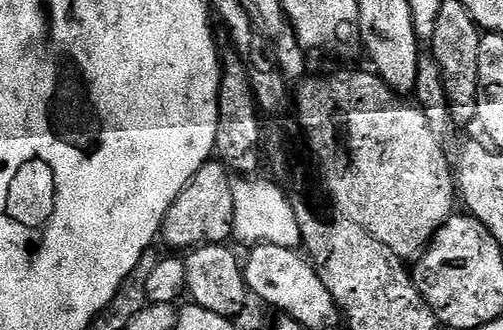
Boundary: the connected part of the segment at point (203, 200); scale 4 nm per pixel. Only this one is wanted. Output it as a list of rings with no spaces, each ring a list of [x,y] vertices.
[[[218,159],[207,161],[199,168],[181,195],[173,199],[173,207],[169,207],[163,220],[161,241],[171,248],[168,250],[190,251],[204,243],[227,243],[232,240],[235,215],[232,180],[227,166]]]

